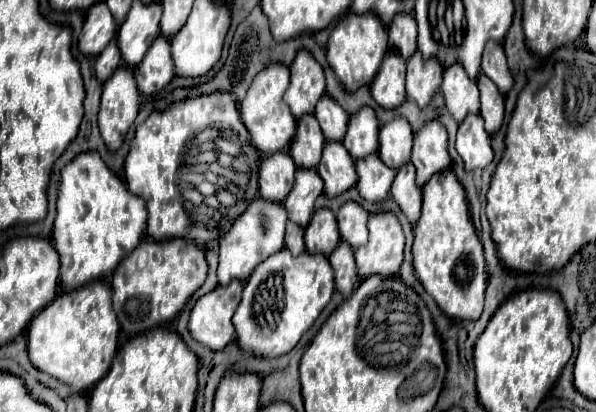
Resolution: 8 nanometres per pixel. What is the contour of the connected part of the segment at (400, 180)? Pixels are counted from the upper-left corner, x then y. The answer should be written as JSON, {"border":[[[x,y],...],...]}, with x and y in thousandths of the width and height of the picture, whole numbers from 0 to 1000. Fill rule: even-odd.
{"border":[[[681,398],[678,408],[671,408],[671,417],[661,432],[654,471],[668,490],[671,510],[681,519],[685,539],[695,549],[698,534],[705,529],[705,510],[708,510],[708,456],[698,451],[698,442],[695,442],[691,398]]]}

